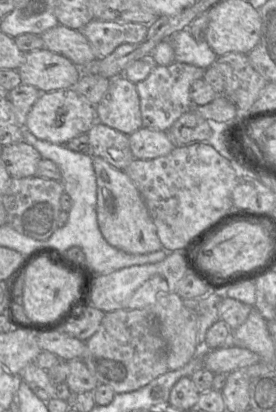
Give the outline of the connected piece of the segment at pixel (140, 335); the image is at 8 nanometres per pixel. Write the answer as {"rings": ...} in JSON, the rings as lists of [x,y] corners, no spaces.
{"rings":[[[153,307],[105,313],[98,330],[85,343],[83,361],[89,372],[99,384],[111,387],[116,394],[135,391],[169,371],[167,344],[161,335],[159,320]]]}

